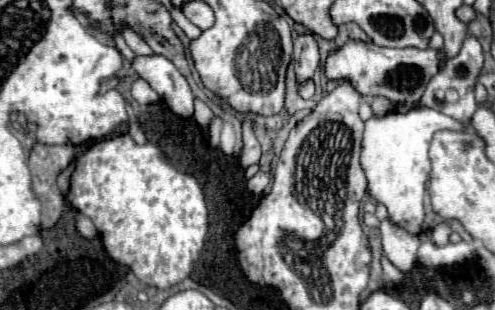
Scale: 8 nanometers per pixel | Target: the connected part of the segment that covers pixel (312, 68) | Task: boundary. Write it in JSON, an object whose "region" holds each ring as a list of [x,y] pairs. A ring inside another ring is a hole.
{"region":[[[300,35],[294,39],[294,71],[298,85],[312,79],[320,63],[318,45],[312,35]]]}

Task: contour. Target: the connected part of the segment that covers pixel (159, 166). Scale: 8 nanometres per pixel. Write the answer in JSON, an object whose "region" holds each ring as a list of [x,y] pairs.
{"region":[[[130,135],[98,141],[86,153],[82,153],[82,157],[70,163],[70,167],[58,177],[58,185],[70,205],[94,221],[108,255],[116,263],[130,267],[144,285],[170,289],[192,273],[208,231],[205,195],[198,181],[192,175],[174,169],[162,157],[156,145],[136,145]]]}

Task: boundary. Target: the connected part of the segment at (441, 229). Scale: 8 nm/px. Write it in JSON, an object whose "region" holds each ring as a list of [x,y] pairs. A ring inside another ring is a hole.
{"region":[[[442,223],[442,225],[438,225],[438,227],[432,229],[432,243],[438,245],[438,247],[442,247],[442,245],[448,243],[448,235],[450,235],[450,227],[446,223]]]}

